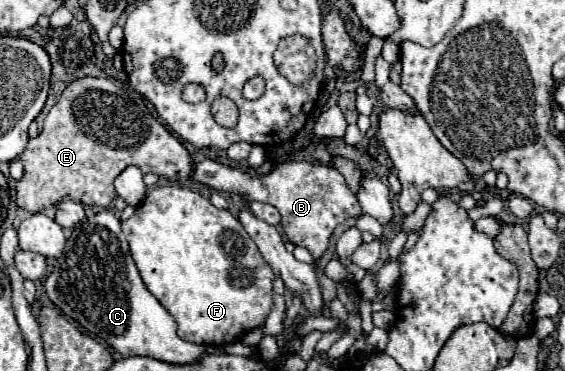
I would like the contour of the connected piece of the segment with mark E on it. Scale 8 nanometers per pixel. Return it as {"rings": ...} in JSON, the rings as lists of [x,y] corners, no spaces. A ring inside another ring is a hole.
{"rings":[[[81,78],[71,82],[61,94],[59,102],[49,110],[45,118],[45,126],[41,134],[29,140],[25,152],[21,154],[21,162],[25,166],[23,178],[17,182],[17,204],[27,212],[39,212],[43,208],[51,208],[63,198],[71,198],[85,206],[111,206],[115,198],[113,180],[127,168],[137,166],[143,174],[153,172],[165,178],[185,180],[191,178],[195,162],[187,148],[175,138],[167,128],[149,112],[139,108],[119,86],[119,82],[111,78]]]}

